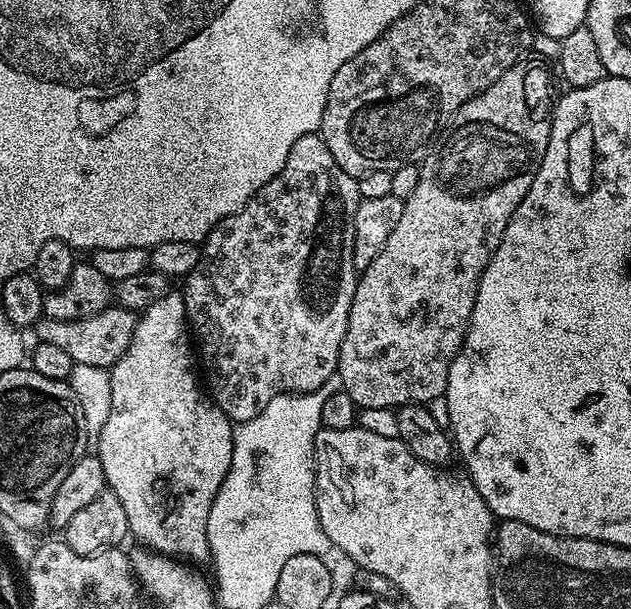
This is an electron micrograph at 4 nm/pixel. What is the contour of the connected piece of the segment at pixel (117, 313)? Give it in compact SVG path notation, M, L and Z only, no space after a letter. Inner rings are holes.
M107 307L96 315L81 317L75 321L43 316L36 325L36 331L38 331L38 337L44 344L59 349L66 357L71 357L71 362L74 365L110 369L122 358L124 351L128 351L138 326L138 319L139 314L133 309Z

